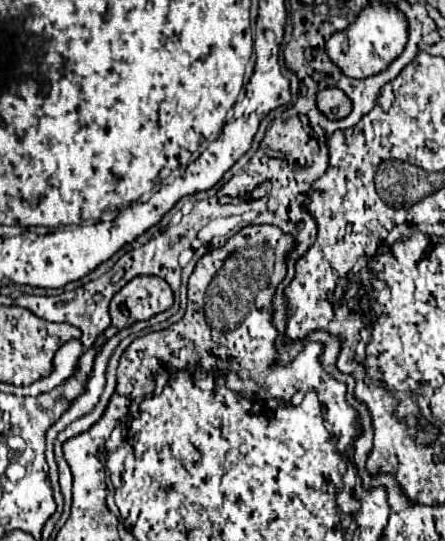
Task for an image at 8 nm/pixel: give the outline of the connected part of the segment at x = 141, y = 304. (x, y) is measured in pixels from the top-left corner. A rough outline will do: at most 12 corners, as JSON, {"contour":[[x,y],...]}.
{"contour":[[136,276],[110,304],[136,304],[148,320],[174,302],[158,276]]}

